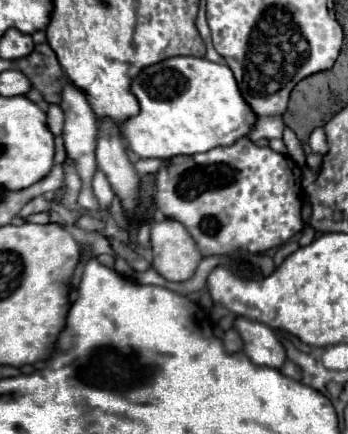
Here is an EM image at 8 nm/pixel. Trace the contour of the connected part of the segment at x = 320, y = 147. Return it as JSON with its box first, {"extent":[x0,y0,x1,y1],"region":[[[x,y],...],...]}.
{"extent":[309,128,327,154],"region":[[[319,128],[319,130],[315,130],[315,132],[319,132],[319,140],[317,140],[315,134],[311,134],[309,146],[311,146],[313,152],[317,152],[317,154],[319,154],[319,152],[325,154],[325,152],[327,152],[327,140],[325,140],[325,134],[323,134],[323,128]]]}

